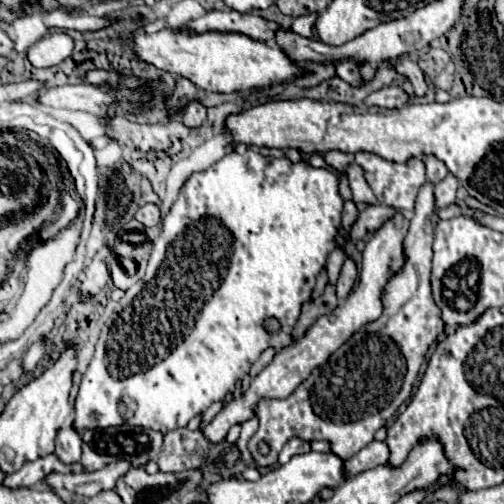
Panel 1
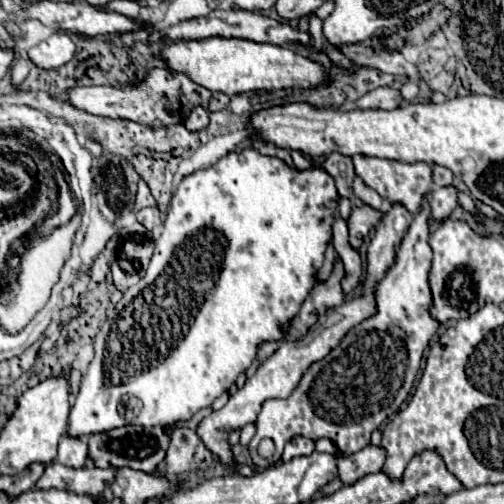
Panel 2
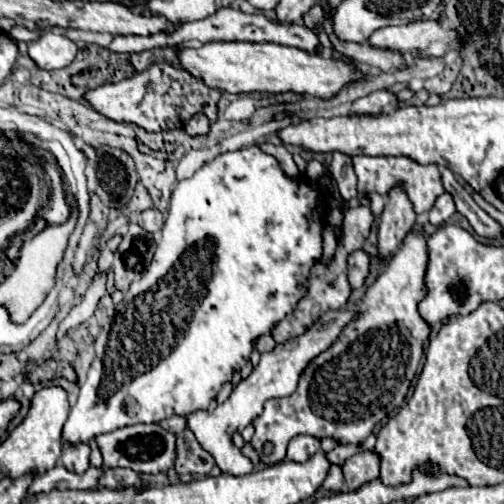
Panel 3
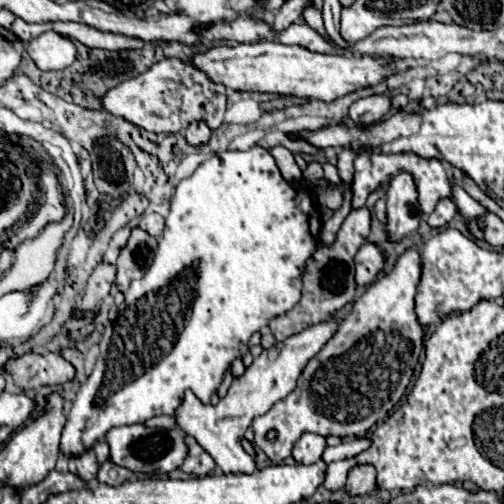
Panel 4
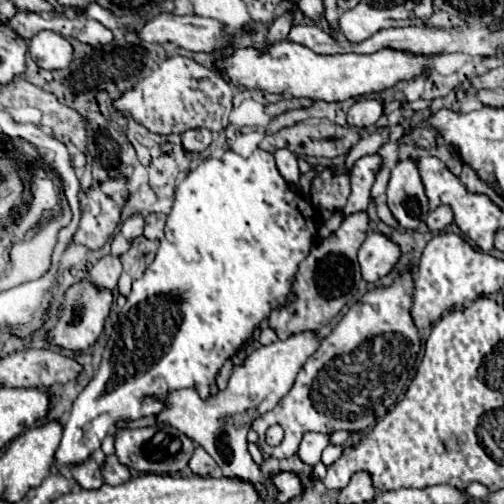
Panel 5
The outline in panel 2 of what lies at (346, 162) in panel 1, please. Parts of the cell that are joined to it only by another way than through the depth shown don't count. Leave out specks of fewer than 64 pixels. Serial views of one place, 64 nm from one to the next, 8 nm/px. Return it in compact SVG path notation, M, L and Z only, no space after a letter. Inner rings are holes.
M332 152L326 162L322 164L322 168L336 180L336 188L338 188L338 194L344 196L344 198L352 198L354 196L354 178L356 178L356 172L354 172L354 166L352 166L352 158L348 156L342 156L338 152Z

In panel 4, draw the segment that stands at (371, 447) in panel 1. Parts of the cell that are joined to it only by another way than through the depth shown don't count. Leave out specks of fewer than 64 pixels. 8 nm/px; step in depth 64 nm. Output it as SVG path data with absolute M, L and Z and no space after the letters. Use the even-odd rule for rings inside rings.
M356 466L348 474L346 492L350 496L366 496L376 490L376 470L372 466Z

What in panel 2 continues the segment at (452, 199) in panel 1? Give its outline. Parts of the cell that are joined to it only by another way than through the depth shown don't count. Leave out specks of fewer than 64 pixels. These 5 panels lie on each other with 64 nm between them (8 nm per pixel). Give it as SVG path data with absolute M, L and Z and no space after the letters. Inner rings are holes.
M454 186L434 188L430 192L430 214L432 214L432 220L436 220L436 222L446 220L456 206L458 206L458 198L456 198L456 188Z

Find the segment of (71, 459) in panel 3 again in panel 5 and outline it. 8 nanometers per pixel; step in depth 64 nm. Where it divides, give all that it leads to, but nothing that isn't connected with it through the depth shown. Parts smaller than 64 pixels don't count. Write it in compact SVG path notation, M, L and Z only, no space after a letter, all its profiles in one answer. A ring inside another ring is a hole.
M88 458L88 460L86 460L84 464L80 464L80 466L72 466L70 472L72 472L74 480L76 480L84 490L98 490L98 488L104 484L100 466L96 464L94 458Z

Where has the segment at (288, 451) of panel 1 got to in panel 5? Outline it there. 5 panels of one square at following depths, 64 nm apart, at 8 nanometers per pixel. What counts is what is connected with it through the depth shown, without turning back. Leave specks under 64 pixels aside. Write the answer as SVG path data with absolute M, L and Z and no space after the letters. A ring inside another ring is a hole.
M306 432L298 450L298 456L306 462L306 464L316 464L320 460L322 450L330 444L330 436L328 434L320 434L320 432Z

